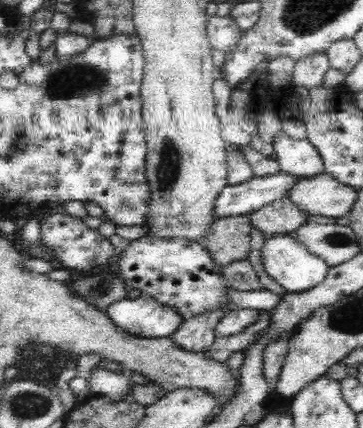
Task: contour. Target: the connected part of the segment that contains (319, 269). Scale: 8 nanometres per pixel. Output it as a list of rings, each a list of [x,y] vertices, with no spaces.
[[[273,233],[271,238],[265,238],[260,250],[261,264],[264,271],[279,284],[285,288],[286,292],[303,292],[314,287],[316,284],[322,282],[328,272],[328,264],[318,256],[311,254],[297,239],[295,236],[291,236],[289,233]]]

